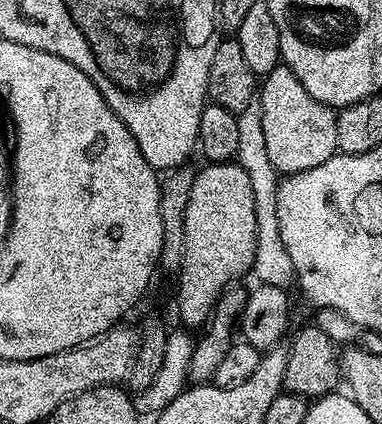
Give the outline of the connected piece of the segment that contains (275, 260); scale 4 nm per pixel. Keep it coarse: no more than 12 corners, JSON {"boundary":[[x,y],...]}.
{"boundary":[[259,99],[238,114],[236,160],[256,211],[251,275],[288,290],[294,262],[278,230],[278,173]]}

